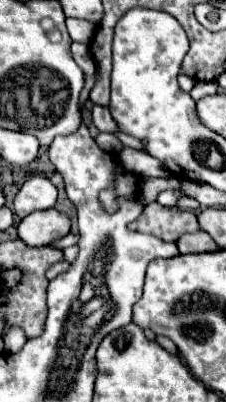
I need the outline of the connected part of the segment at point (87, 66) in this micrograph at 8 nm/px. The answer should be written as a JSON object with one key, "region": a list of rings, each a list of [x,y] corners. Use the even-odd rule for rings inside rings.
{"region":[[[73,43],[71,51],[73,51],[75,63],[83,69],[83,75],[85,75],[85,87],[83,87],[83,91],[79,95],[79,105],[85,105],[87,99],[89,99],[89,91],[93,89],[93,83],[95,83],[95,63],[93,63],[93,57],[91,57],[87,45]]]}

